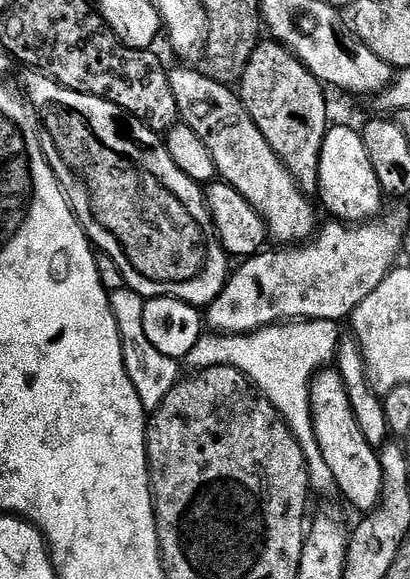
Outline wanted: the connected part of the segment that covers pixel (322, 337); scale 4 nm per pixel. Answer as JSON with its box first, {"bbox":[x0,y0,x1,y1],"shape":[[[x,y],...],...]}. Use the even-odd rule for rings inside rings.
{"bbox":[258,321,342,490],"shape":[[[334,321],[329,325],[312,325],[312,333],[276,333],[276,324],[264,328],[264,371],[267,379],[258,388],[263,397],[284,417],[294,439],[298,439],[302,455],[306,455],[308,479],[313,490],[336,489],[334,475],[330,467],[326,467],[326,458],[318,443],[318,431],[314,429],[310,395],[316,374],[333,364],[342,336],[340,328]]]}

